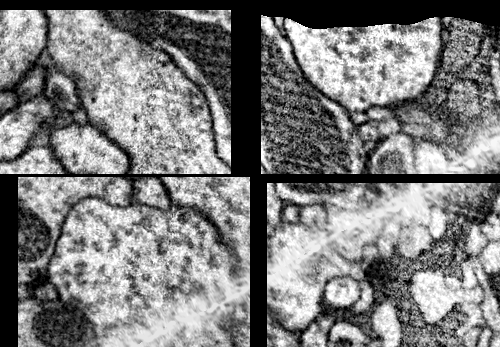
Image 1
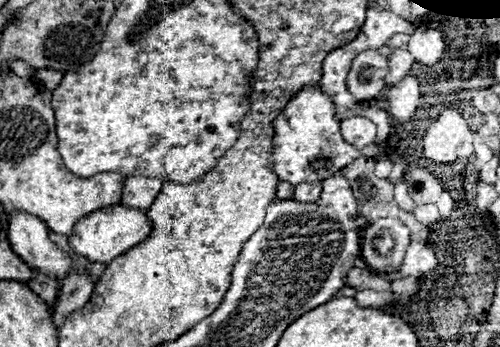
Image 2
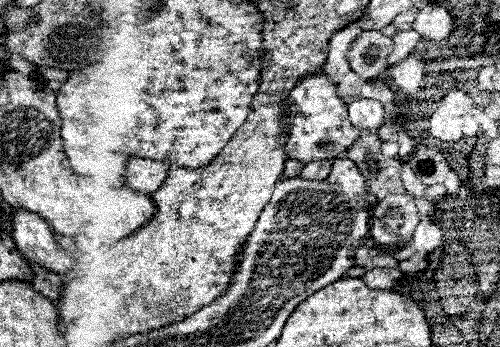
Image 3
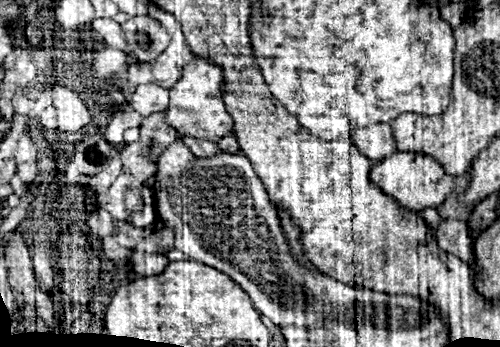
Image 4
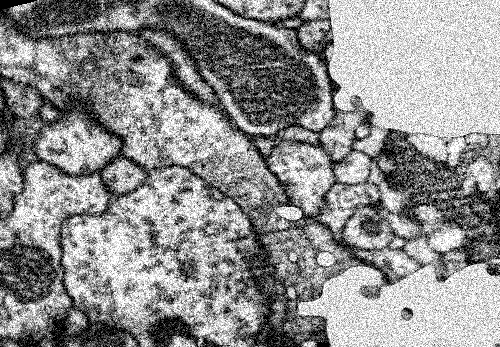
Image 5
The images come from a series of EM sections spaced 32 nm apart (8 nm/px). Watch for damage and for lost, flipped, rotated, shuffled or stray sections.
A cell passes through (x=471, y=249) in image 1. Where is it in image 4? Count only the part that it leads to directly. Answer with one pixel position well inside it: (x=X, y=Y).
(x=27, y=173)

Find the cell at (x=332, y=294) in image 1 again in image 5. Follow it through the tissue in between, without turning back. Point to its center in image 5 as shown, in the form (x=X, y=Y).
(x=354, y=169)

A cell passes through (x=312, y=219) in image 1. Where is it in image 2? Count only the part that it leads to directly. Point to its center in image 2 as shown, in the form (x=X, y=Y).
(x=307, y=193)

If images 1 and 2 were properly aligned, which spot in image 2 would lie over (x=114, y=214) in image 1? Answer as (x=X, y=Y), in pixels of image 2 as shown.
(x=108, y=164)

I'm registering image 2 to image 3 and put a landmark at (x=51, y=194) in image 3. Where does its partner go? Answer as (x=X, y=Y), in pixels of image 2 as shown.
(x=46, y=193)

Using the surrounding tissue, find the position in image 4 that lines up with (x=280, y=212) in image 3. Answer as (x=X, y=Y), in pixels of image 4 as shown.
(x=245, y=188)

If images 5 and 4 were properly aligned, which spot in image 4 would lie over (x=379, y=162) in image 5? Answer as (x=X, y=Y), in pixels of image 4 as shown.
(x=122, y=100)

